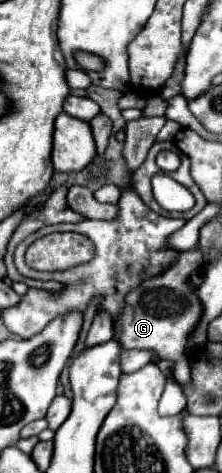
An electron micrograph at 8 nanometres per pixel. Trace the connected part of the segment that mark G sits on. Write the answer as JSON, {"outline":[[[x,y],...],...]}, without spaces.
{"outline":[[[199,249],[183,251],[179,263],[165,271],[163,275],[145,281],[141,287],[127,295],[127,307],[123,309],[121,319],[115,323],[115,337],[121,341],[125,349],[151,349],[161,359],[169,359],[175,363],[173,377],[179,383],[191,380],[189,362],[185,356],[185,347],[189,337],[197,329],[203,305],[195,295],[195,289],[189,285],[189,275],[203,263],[203,255]]]}

